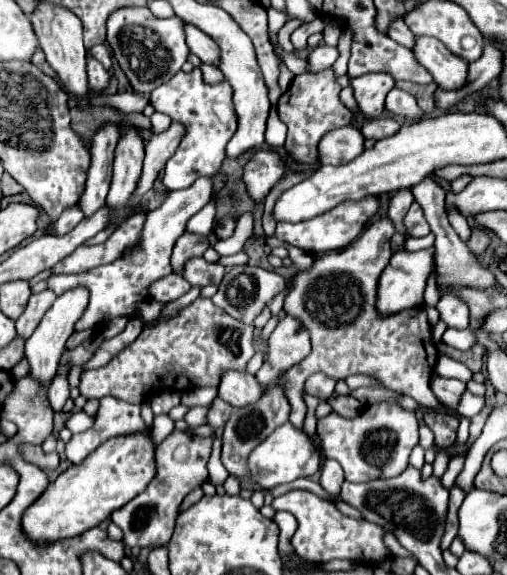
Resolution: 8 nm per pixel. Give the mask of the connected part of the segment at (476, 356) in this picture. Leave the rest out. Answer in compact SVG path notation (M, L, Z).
M443 341L437 347L439 347L439 353L441 355L447 355L447 357L451 357L455 361L465 363L473 373L479 372L482 368L485 350L481 345L475 345L473 349L469 349L465 353L463 351L457 351L457 349L451 349L449 345L443 345Z

